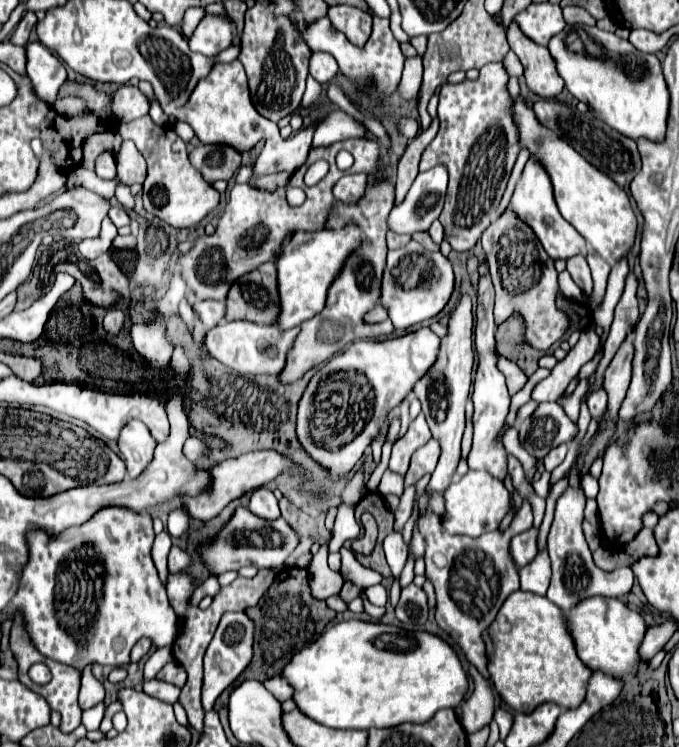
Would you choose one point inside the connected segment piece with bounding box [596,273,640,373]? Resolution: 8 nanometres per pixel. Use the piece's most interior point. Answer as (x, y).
(626, 315)

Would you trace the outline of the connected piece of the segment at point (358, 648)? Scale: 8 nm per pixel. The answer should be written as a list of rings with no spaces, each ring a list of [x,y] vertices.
[[[362,619],[328,627],[318,641],[292,657],[282,677],[294,687],[298,709],[332,729],[424,723],[438,709],[456,709],[470,685],[458,651],[442,637]]]

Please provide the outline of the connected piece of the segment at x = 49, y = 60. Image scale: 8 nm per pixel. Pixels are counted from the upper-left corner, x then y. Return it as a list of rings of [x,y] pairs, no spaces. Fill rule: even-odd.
[[[36,41],[28,45],[28,77],[32,79],[36,93],[46,99],[46,95],[58,93],[56,89],[64,85],[68,73],[62,61]]]

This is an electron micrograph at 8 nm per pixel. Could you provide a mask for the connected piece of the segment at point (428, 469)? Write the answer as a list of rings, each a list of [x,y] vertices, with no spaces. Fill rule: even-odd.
[[[430,439],[424,447],[420,447],[414,455],[412,455],[412,463],[408,473],[404,475],[404,487],[416,485],[426,473],[432,473],[436,467],[436,461],[440,457],[440,447],[438,441]]]

